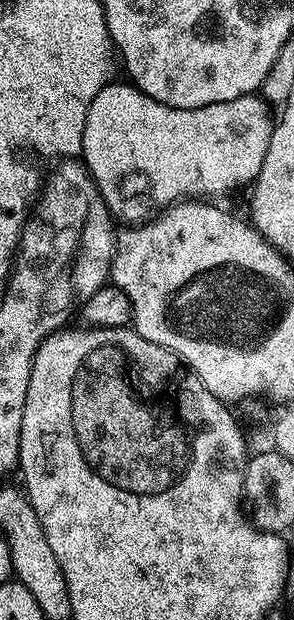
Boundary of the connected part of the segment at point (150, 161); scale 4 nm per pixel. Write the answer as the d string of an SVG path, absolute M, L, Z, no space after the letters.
M108 83L104 85L101 91L97 91L93 103L89 103L89 115L85 115L85 135L83 136L81 157L91 176L94 177L95 186L101 191L108 209L111 211L112 218L119 219L121 217L129 220L126 221L129 223L141 223L160 207L165 207L180 199L215 199L218 193L225 193L241 184L242 181L254 182L256 175L259 173L258 165L265 159L265 151L269 147L269 139L273 128L272 106L262 96L248 95L237 99L229 99L225 103L209 103L205 107L174 109L168 105L163 105L149 95L145 95L140 89L135 88L134 84L126 84L114 85L114 83Z

